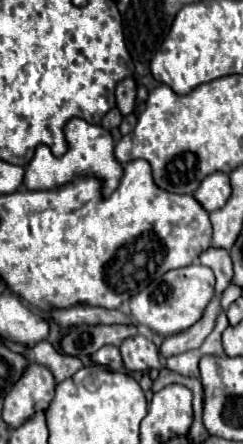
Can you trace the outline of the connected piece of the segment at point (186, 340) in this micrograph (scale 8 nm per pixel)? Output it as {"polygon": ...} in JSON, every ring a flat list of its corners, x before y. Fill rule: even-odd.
{"polygon":[[215,295,215,297,211,299,211,303,207,305,205,313,203,313,203,319,199,319,199,321,197,321,193,327,189,327,187,331,177,333,177,335,173,335,173,337,167,337,167,339,163,341,159,353,161,353,163,357,171,357,171,355,179,355,179,353,189,351,189,349,197,349,197,347,203,343,203,339,213,331,219,313,221,313,219,297]]}

